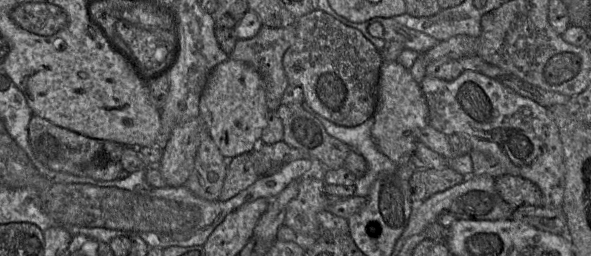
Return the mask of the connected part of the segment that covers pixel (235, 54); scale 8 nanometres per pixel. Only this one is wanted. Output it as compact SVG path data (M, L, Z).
M290 25L282 28L262 26L259 32L250 39L238 39L229 58L244 62L254 68L262 78L266 96L267 107L276 111L282 104L284 91L289 85L283 67L283 56L287 49L295 42L296 26Z

